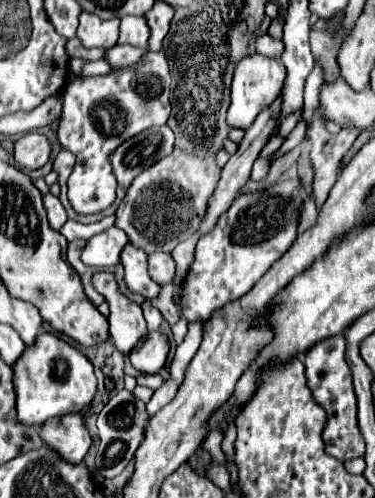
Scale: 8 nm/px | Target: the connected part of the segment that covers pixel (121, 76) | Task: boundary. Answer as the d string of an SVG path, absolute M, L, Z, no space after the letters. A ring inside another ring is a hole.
M146 51L138 63L102 77L76 77L74 83L66 87L58 141L64 149L76 155L76 167L68 179L68 197L78 213L90 215L104 211L114 203L116 179L108 155L140 131L154 125L166 125L170 115L168 95L170 71L162 51Z

